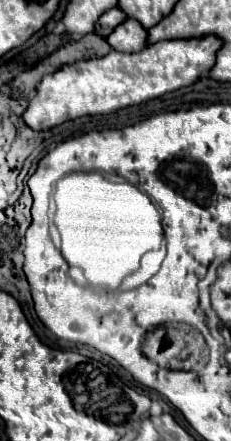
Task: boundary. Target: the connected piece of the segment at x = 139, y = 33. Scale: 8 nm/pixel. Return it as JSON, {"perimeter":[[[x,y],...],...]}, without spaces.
{"perimeter":[[[125,19],[107,37],[107,43],[111,45],[113,51],[121,51],[121,53],[141,51],[147,45],[145,43],[145,29],[135,19]]]}

